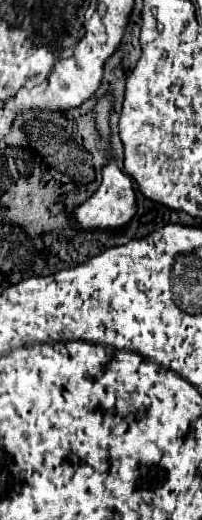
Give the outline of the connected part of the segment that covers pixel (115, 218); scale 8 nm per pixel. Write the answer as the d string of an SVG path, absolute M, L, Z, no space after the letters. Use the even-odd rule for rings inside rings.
M108 157L104 169L102 169L102 185L96 191L96 195L92 195L86 203L82 203L76 211L74 217L80 223L80 227L84 229L108 229L108 227L120 227L124 223L128 223L136 213L136 197L134 197L134 189L132 189L132 181L130 177L118 167L114 157Z

